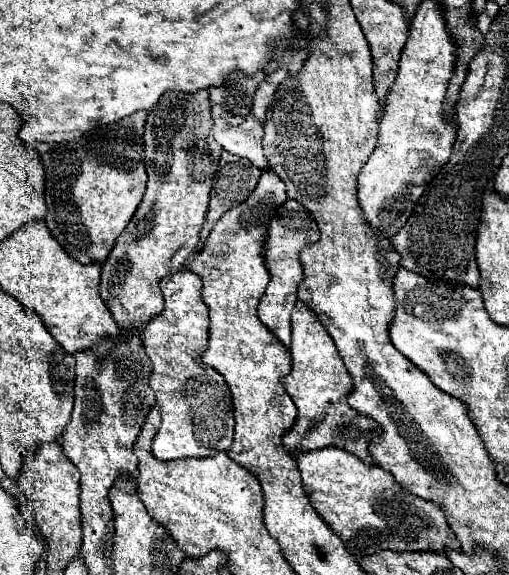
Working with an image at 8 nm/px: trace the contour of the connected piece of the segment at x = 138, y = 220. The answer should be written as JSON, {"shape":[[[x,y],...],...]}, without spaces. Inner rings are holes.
{"shape":[[[167,91],[157,105],[149,111],[145,123],[145,165],[149,173],[147,191],[143,201],[139,203],[133,219],[125,227],[125,231],[117,237],[109,259],[101,265],[101,299],[105,301],[107,309],[111,311],[113,319],[125,329],[133,331],[141,325],[147,325],[153,315],[163,309],[163,295],[159,289],[159,279],[167,273],[175,273],[175,269],[183,269],[187,257],[195,251],[199,243],[201,225],[205,223],[207,207],[209,207],[209,189],[213,183],[213,175],[219,165],[221,145],[215,141],[211,133],[211,103],[209,91],[195,91],[195,93],[179,93]]]}

